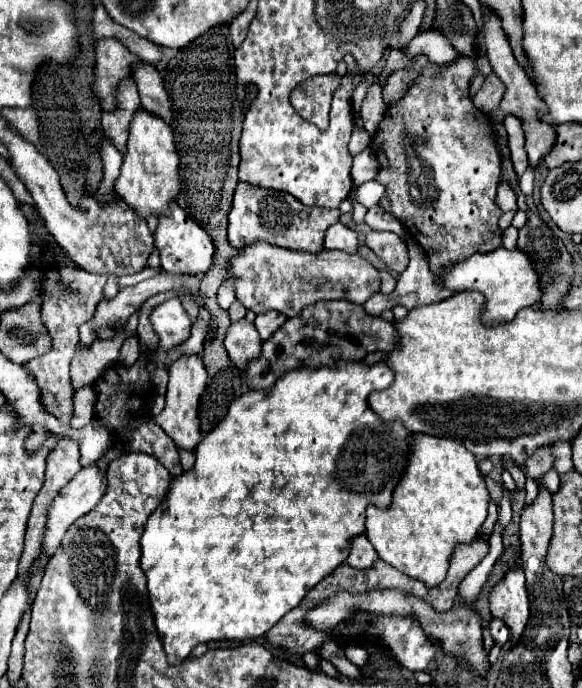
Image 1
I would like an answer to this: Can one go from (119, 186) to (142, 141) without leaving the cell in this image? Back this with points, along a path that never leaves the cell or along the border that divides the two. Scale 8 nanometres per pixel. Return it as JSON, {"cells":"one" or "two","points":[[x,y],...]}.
{"cells":"one","points":[[127,189],[135,187],[131,148]]}

